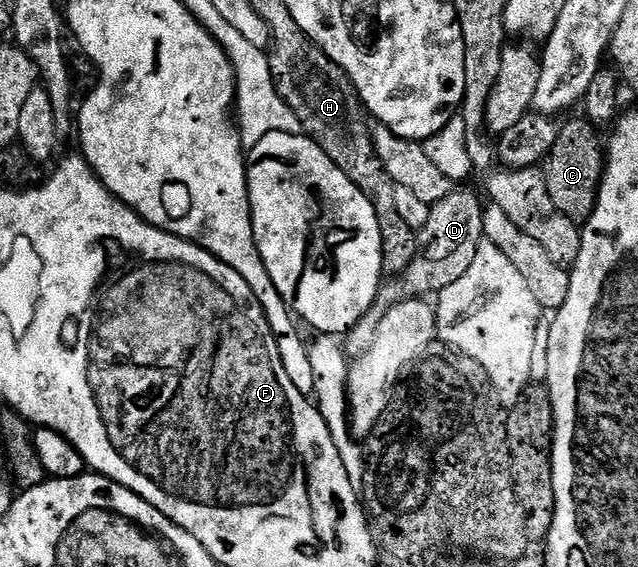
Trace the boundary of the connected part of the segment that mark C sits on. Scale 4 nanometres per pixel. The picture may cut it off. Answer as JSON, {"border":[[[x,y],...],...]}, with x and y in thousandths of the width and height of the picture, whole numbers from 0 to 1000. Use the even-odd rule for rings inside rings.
{"border":[[[918,210],[909,213],[882,213],[876,224],[873,252],[861,266],[856,284],[850,286],[848,303],[854,316],[854,330],[861,337],[861,351],[875,376],[897,386],[918,384],[926,374],[933,344],[939,337],[939,319],[945,314],[948,263],[934,222]]]}

